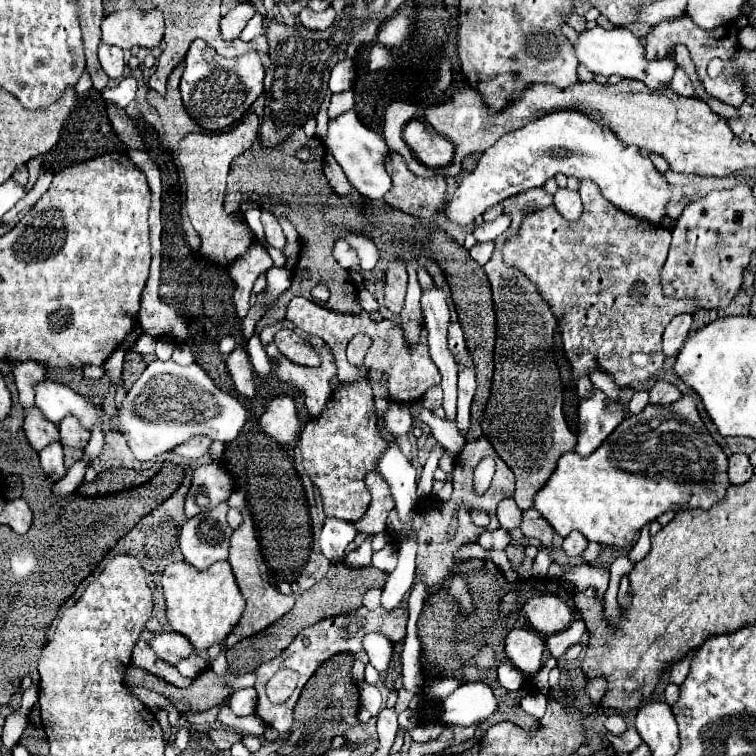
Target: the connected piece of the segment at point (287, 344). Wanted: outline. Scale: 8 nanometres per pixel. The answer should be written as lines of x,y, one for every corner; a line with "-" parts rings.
280,330
276,334
274,342
276,342
278,350
296,364
304,364
304,366
320,364
320,356
318,356
316,348
312,344
308,344
304,338
300,338
294,330

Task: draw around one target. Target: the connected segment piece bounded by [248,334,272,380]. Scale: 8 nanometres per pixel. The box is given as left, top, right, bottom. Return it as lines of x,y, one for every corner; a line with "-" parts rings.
254,334
252,340
250,340
250,348
248,348
248,356
250,356
250,364
256,372
258,378
268,378
270,372
272,372
272,364
270,364
270,358
266,356
266,350
260,342
260,338

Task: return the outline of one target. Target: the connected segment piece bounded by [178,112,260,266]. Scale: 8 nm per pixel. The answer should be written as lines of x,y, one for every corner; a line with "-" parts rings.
252,112
246,116
244,122
240,122
236,128
224,130
224,132
194,132
188,134
178,148
178,162
182,164
184,176
186,176
186,208
188,216
192,220
192,226
202,238
200,256
204,260
216,262
220,266
228,266
234,262
234,258
242,256
250,242
254,242
254,236
248,226
238,222
232,214
226,214
222,210
222,200
226,194
226,176
230,170
230,164
236,156
244,154
254,140
258,138
258,116

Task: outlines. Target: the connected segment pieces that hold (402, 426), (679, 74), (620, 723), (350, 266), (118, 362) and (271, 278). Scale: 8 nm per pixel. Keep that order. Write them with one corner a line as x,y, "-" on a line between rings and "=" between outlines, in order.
392,402
390,408
384,414
384,428
394,436
404,436
412,430
412,416
406,408
406,404
400,402
=
680,66
676,68
676,74
674,74
674,78
672,78
672,82
668,86
674,88
674,92
680,94
680,96
694,96
692,82
690,82
690,78
686,76
686,72
=
610,714
610,716
606,716
604,726
606,726
608,732
614,732
614,734
622,734
622,730
626,730
626,724
624,724
624,720
622,720
620,714
=
344,240
334,242
332,254
334,254
336,262
338,262
342,268
346,268
346,270
358,270
358,256
356,256
356,252
348,246
348,242
344,242
=
116,350
106,362
106,376
118,384
122,380
122,364
124,364
124,350
=
272,266
272,268
268,270
268,286
266,286
268,294
266,294
266,298
263,298
263,303
266,307
265,312
274,305
276,298
278,298
286,288
290,288
290,284
292,284
292,272
290,272
290,270
286,270
286,268
276,268
276,266

